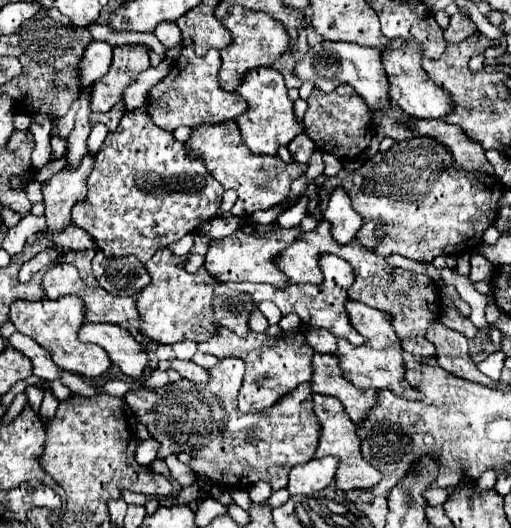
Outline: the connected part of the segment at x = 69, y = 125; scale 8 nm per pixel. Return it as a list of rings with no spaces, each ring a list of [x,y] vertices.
[[[78,101],[72,105],[68,112],[57,119],[55,125],[58,129],[58,135],[67,141],[71,130],[74,128],[74,121],[78,111]]]

